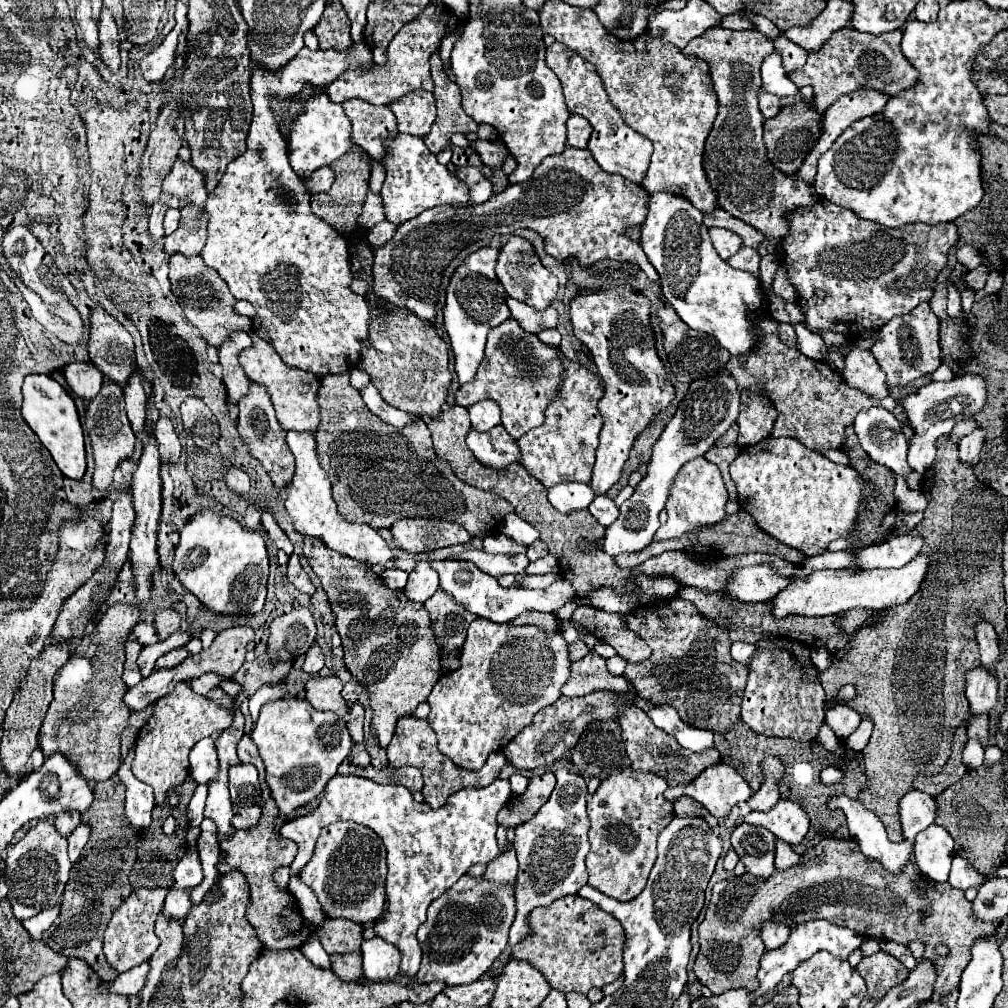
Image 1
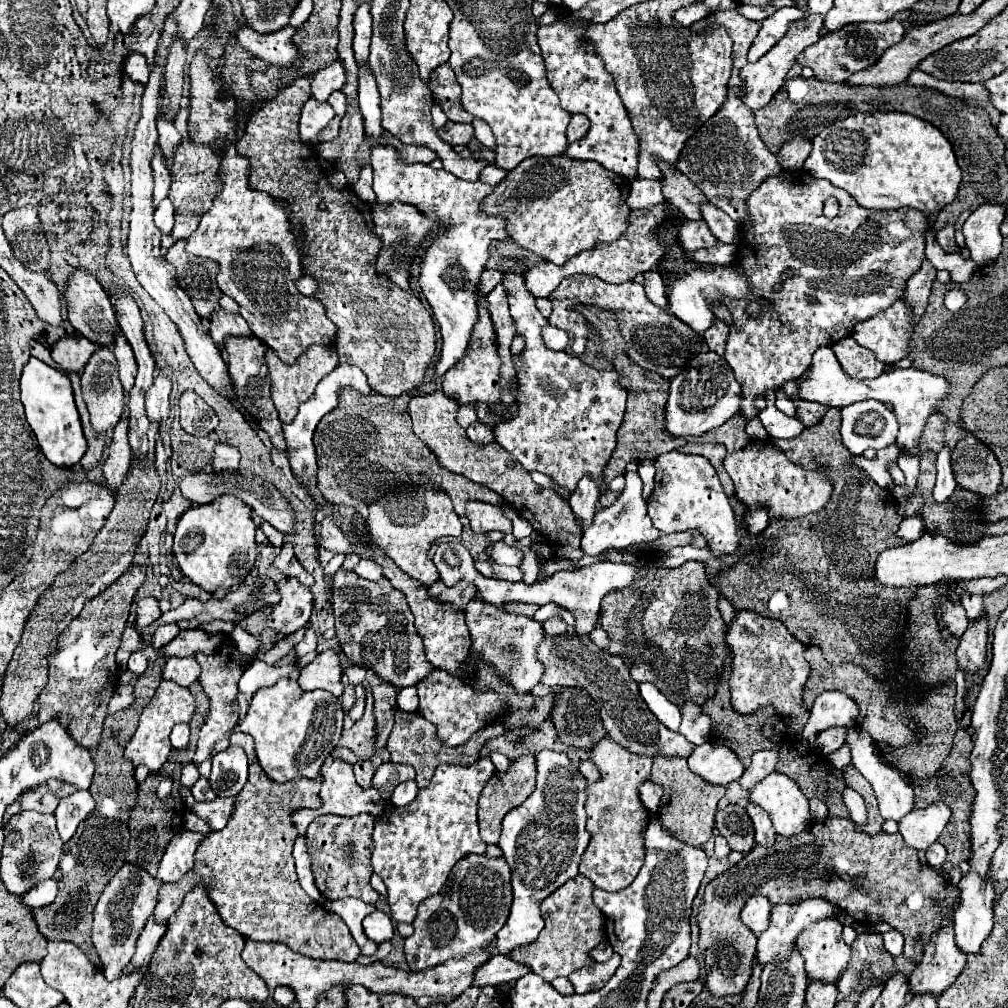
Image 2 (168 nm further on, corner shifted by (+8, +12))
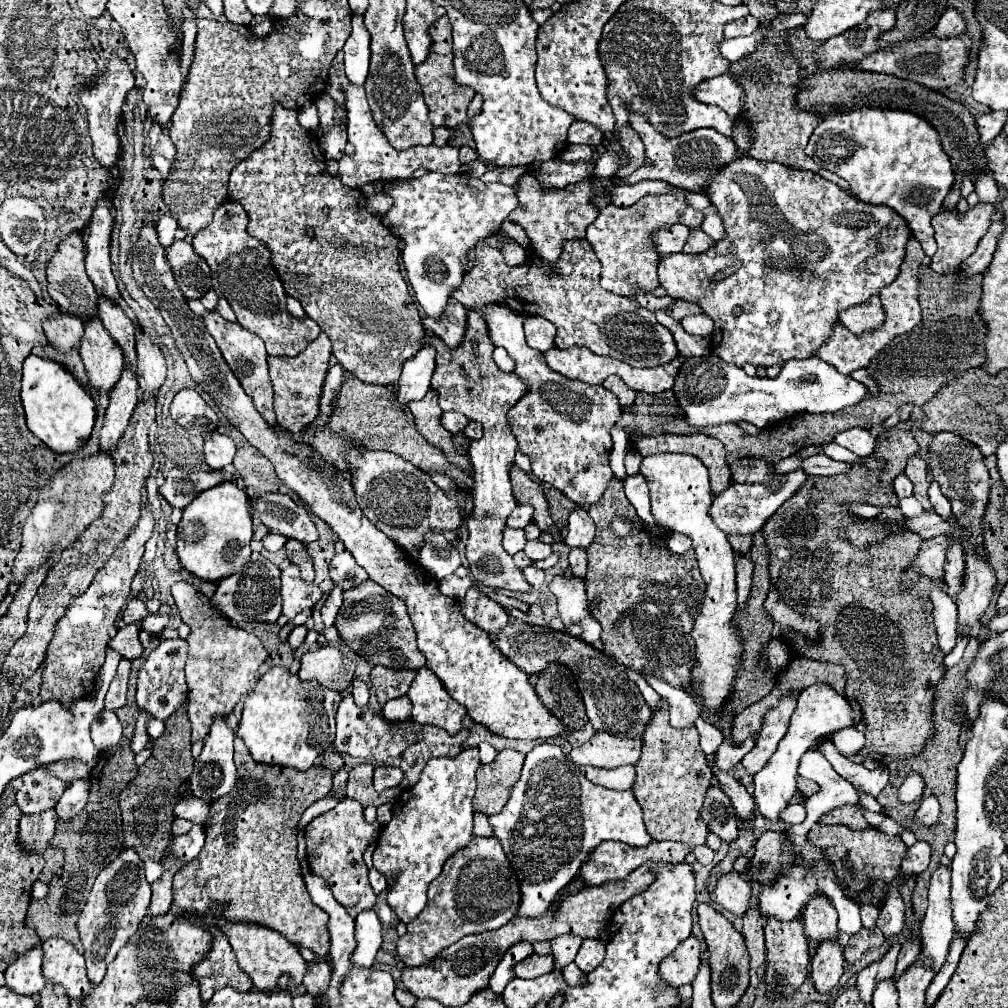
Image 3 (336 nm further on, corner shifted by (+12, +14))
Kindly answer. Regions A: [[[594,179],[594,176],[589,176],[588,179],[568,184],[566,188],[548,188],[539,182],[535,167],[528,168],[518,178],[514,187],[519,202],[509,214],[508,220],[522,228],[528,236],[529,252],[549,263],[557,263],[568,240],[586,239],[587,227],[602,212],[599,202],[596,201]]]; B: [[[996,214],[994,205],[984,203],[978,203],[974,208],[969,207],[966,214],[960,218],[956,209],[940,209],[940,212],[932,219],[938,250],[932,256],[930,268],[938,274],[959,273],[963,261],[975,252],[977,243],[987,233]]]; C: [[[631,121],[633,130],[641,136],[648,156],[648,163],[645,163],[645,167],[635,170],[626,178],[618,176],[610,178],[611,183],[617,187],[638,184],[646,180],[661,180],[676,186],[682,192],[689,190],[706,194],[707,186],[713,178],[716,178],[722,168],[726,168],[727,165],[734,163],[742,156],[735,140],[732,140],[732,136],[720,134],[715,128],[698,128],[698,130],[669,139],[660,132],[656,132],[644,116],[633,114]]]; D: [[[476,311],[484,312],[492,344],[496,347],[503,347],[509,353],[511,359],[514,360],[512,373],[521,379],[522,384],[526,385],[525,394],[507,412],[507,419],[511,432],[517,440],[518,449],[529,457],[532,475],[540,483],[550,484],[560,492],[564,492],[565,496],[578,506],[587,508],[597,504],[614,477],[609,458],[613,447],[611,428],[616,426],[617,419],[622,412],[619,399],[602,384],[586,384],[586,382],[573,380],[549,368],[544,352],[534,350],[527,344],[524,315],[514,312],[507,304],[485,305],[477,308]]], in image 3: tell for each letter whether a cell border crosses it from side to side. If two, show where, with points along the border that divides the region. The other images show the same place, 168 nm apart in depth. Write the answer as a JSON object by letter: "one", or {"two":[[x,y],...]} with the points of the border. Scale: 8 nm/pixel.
{"A":"one","B":"one","C":"one","D":"one"}

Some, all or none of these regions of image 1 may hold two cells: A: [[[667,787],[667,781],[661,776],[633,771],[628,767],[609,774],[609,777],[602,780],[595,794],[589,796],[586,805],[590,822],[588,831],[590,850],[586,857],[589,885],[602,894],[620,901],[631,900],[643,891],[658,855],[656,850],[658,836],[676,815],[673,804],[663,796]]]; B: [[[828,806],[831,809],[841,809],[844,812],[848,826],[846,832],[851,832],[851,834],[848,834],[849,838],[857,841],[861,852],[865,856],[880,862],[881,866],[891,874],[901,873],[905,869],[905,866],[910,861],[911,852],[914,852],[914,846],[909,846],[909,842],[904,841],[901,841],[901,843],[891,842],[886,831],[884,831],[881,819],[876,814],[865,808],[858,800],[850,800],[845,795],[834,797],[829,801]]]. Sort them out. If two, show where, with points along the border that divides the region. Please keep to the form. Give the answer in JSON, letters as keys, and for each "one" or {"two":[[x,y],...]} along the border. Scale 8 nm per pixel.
{"A":"one","B":"one"}

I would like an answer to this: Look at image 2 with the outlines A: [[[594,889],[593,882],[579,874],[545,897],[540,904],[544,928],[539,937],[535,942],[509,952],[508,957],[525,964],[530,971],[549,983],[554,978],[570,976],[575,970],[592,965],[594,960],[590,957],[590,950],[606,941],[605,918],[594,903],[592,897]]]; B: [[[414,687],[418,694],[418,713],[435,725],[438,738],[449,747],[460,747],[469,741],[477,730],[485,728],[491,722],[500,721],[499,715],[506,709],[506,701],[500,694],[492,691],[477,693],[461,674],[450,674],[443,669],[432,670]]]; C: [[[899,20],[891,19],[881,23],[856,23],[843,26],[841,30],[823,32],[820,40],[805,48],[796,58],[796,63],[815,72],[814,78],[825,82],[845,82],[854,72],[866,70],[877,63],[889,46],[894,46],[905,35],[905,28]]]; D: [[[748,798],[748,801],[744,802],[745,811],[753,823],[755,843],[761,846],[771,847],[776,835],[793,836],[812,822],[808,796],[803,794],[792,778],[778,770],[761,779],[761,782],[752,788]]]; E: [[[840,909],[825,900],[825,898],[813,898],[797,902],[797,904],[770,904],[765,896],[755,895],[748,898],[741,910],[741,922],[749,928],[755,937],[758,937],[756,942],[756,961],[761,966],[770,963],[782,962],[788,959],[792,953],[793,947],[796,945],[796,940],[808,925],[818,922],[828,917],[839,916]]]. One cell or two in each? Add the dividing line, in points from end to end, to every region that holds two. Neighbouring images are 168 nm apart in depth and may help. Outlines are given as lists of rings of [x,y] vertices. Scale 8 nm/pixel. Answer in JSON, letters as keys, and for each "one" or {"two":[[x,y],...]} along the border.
{"A":"one","B":"one","C":"one","D":{"two":[[748,801],[756,803],[768,815],[776,834]]},"E":{"two":[[772,905],[768,916],[769,921],[758,937]]}}

